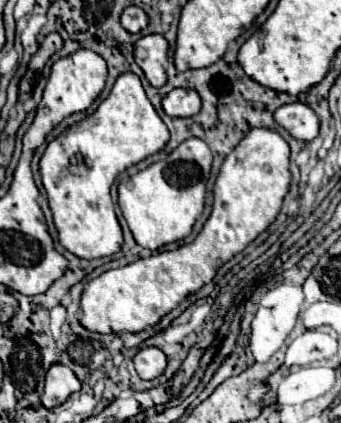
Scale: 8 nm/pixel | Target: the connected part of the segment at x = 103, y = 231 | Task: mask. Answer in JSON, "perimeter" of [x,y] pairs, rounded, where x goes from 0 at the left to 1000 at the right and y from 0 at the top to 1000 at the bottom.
{"perimeter":[[[364,170],[270,274],[194,303],[141,340],[117,378],[117,411],[176,577],[199,596],[229,610],[299,610],[358,586],[364,563],[334,506],[323,440],[375,392],[469,359],[493,326],[493,303],[440,246],[411,184],[387,170]]]}

